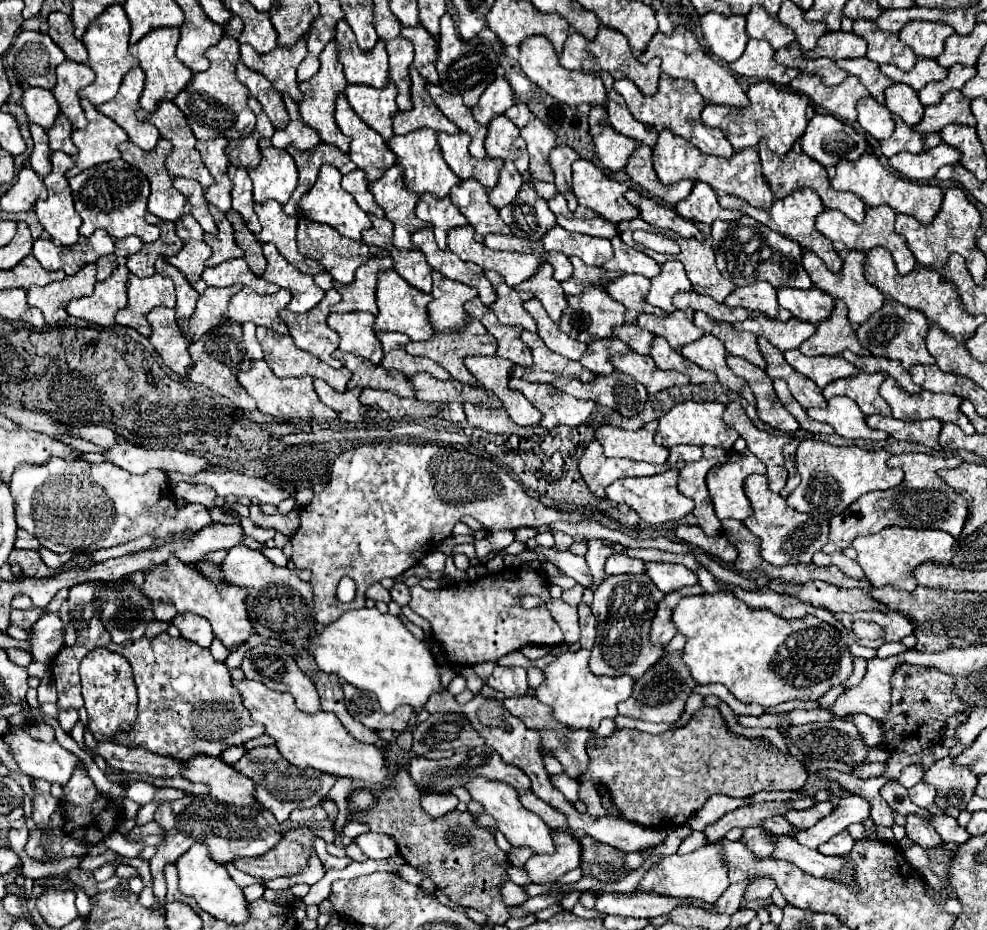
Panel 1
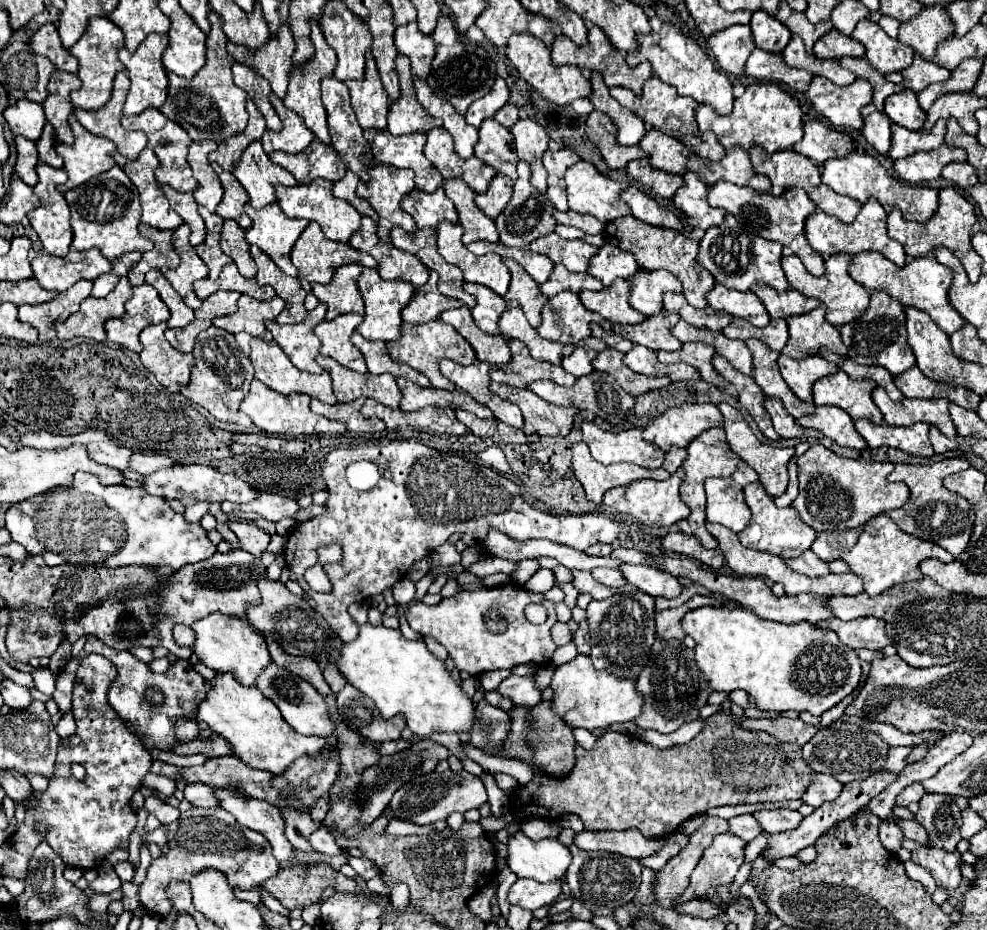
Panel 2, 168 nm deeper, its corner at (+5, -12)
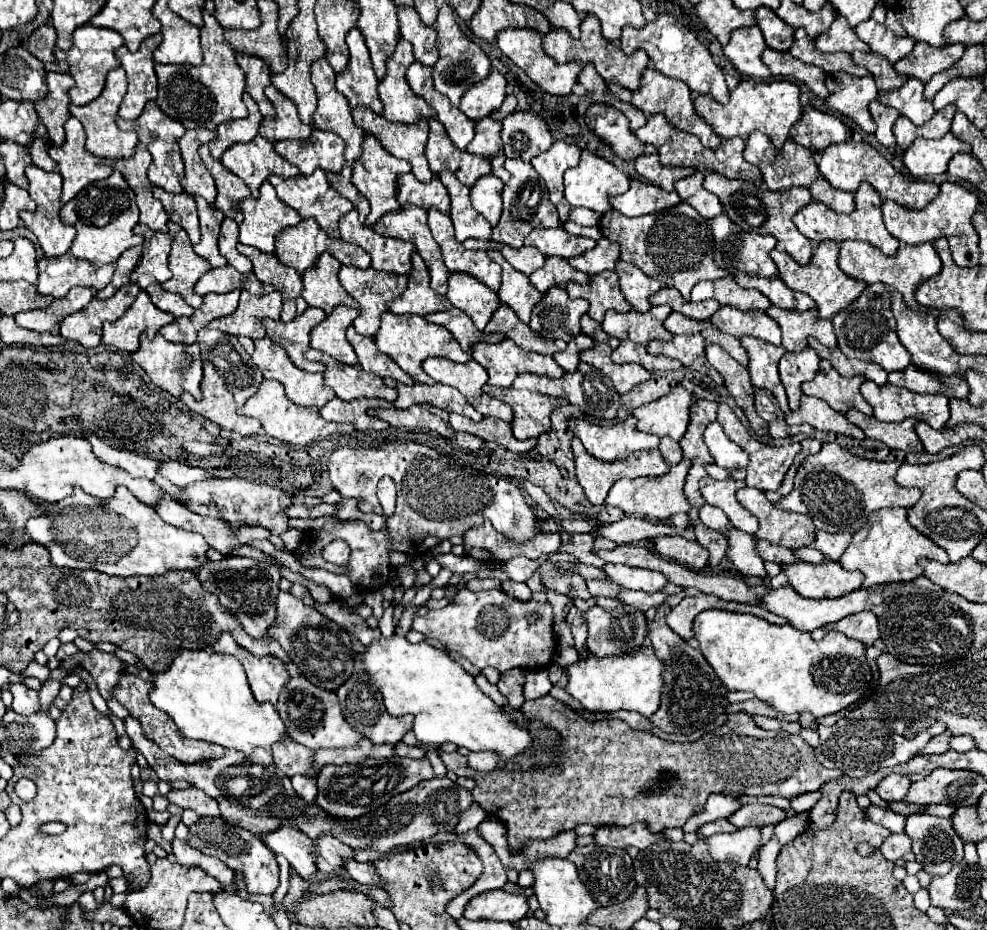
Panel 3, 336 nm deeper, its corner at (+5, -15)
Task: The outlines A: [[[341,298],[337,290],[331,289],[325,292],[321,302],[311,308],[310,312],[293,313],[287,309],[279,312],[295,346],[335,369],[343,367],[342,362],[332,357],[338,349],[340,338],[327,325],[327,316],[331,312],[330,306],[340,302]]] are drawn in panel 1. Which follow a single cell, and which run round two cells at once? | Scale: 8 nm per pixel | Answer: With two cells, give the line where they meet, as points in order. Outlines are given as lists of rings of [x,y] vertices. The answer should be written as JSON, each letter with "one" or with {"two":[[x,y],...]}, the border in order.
{"A":"one"}

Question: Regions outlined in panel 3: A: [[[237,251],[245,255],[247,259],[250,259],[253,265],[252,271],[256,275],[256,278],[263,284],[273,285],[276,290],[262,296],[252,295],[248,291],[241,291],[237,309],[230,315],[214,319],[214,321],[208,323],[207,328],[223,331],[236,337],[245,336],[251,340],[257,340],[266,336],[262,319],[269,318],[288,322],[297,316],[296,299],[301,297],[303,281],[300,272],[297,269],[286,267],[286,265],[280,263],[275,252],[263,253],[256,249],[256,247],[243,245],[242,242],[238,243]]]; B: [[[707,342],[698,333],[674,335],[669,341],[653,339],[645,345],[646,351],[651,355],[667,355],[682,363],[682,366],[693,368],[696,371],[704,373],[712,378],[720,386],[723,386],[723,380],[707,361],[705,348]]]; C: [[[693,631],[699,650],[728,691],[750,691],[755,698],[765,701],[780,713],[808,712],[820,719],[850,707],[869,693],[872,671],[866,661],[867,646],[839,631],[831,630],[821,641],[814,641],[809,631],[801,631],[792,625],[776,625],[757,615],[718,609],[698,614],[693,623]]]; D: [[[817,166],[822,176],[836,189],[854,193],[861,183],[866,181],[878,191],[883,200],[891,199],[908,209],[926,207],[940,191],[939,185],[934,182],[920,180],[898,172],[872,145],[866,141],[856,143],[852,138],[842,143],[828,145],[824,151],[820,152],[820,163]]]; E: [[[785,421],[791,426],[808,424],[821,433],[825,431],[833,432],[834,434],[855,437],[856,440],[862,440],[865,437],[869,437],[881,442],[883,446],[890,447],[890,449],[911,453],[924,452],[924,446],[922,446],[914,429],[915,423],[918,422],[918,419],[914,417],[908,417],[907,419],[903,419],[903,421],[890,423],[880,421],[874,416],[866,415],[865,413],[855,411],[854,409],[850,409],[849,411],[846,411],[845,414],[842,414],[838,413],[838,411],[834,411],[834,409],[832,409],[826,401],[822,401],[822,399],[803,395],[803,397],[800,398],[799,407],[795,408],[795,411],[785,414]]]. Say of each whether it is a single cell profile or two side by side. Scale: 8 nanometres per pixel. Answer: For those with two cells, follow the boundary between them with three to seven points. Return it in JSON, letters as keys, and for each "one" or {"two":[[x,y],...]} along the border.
{"A":{"two":[[276,290],[281,296],[281,319]]},"B":"one","C":"one","D":"one","E":{"two":[[845,414],[855,424],[865,436]]}}

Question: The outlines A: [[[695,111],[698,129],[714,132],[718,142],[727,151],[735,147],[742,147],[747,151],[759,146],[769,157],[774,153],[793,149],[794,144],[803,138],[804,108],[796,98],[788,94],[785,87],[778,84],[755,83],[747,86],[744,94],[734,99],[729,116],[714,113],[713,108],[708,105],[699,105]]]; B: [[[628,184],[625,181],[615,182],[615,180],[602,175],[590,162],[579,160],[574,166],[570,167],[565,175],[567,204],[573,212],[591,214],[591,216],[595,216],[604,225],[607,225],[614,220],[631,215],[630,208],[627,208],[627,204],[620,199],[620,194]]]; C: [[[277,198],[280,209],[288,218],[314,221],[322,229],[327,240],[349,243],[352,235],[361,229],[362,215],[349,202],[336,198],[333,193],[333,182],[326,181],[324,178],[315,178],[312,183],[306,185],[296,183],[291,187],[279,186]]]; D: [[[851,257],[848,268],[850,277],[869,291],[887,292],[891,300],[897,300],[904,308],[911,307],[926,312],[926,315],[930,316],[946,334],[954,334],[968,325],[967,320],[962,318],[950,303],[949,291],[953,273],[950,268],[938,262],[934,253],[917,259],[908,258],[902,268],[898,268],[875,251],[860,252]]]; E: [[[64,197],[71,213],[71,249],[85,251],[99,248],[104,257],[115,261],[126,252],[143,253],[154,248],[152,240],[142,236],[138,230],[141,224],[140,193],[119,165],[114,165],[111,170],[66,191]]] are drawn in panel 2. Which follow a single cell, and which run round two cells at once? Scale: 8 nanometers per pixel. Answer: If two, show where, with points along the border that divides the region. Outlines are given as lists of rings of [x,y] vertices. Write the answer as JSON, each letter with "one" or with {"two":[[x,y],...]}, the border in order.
{"A":"one","B":"one","C":"one","D":"one","E":"one"}

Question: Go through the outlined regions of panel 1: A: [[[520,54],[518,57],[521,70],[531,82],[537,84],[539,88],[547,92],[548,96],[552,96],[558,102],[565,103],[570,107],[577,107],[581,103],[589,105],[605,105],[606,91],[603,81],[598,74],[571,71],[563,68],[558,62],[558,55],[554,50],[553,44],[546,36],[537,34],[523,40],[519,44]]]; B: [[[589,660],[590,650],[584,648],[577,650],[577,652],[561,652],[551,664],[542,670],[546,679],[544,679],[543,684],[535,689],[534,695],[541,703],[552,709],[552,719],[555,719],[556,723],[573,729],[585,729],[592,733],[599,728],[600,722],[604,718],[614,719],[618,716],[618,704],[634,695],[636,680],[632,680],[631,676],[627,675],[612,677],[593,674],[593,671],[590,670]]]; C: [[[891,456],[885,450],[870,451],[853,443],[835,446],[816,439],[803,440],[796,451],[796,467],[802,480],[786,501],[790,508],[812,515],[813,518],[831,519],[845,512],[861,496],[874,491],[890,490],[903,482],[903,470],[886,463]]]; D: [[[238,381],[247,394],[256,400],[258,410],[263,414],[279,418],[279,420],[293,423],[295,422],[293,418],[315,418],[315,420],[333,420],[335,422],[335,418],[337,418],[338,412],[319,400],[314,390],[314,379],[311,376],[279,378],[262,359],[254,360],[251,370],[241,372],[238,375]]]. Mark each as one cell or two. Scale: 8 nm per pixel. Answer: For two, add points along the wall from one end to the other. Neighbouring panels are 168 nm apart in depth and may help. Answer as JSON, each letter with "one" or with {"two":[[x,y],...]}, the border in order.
{"A":"one","B":"one","C":"one","D":"one"}

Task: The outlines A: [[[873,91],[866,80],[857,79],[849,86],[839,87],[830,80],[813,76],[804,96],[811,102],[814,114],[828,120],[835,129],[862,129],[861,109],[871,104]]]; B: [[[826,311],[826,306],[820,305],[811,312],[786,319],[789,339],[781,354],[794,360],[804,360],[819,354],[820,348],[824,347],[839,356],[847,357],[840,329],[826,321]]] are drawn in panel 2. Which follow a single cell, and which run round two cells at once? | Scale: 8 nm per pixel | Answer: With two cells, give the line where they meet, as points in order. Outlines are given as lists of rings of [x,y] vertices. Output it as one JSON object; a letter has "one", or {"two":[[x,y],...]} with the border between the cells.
{"A":"one","B":"one"}

